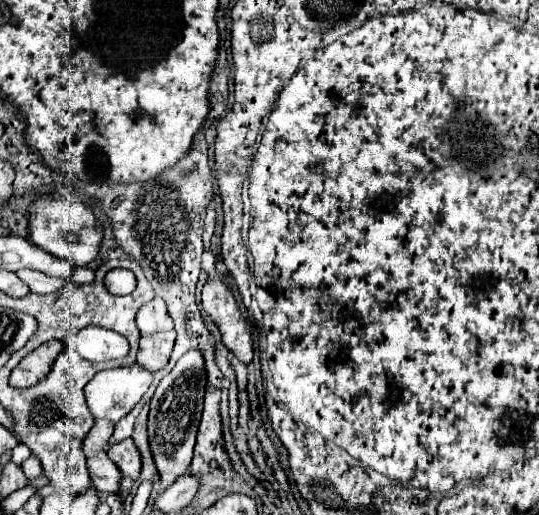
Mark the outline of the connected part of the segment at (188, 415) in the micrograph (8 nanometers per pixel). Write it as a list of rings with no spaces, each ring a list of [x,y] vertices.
[[[189,350],[179,358],[175,368],[161,380],[149,410],[149,444],[153,452],[153,460],[157,464],[161,476],[161,488],[171,486],[179,476],[183,476],[191,464],[195,436],[203,412],[203,396],[205,396],[207,372],[201,350]]]

